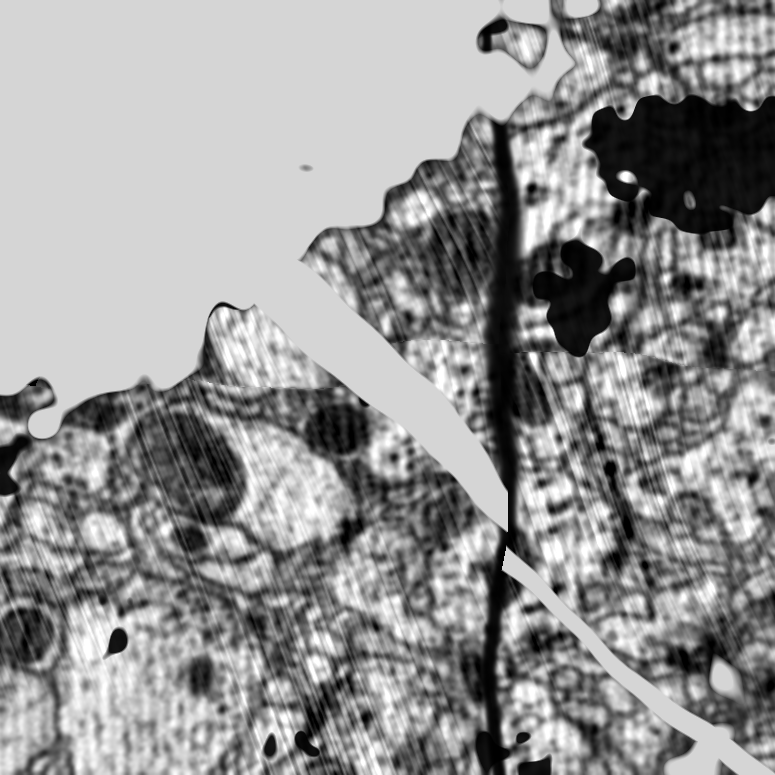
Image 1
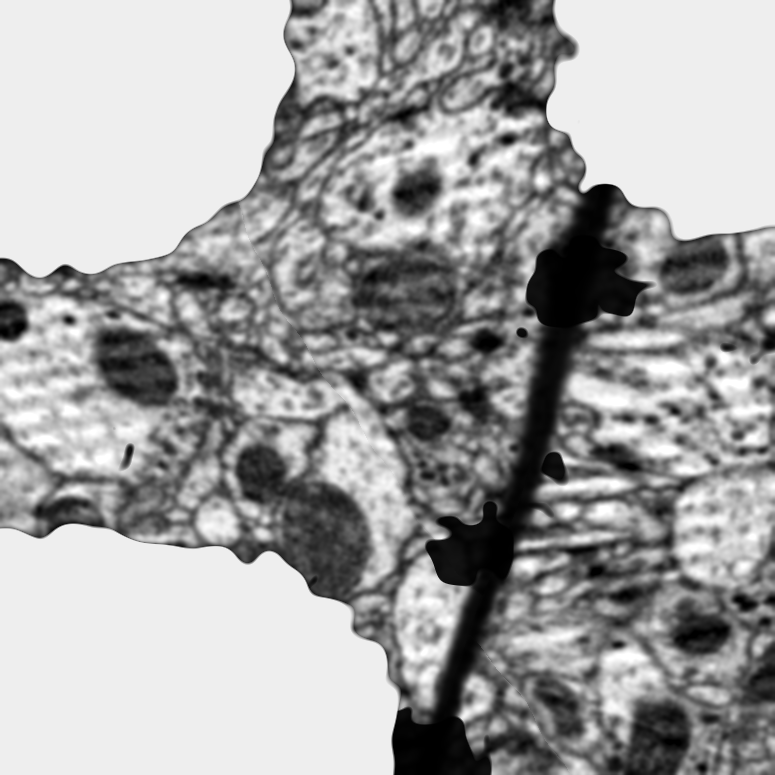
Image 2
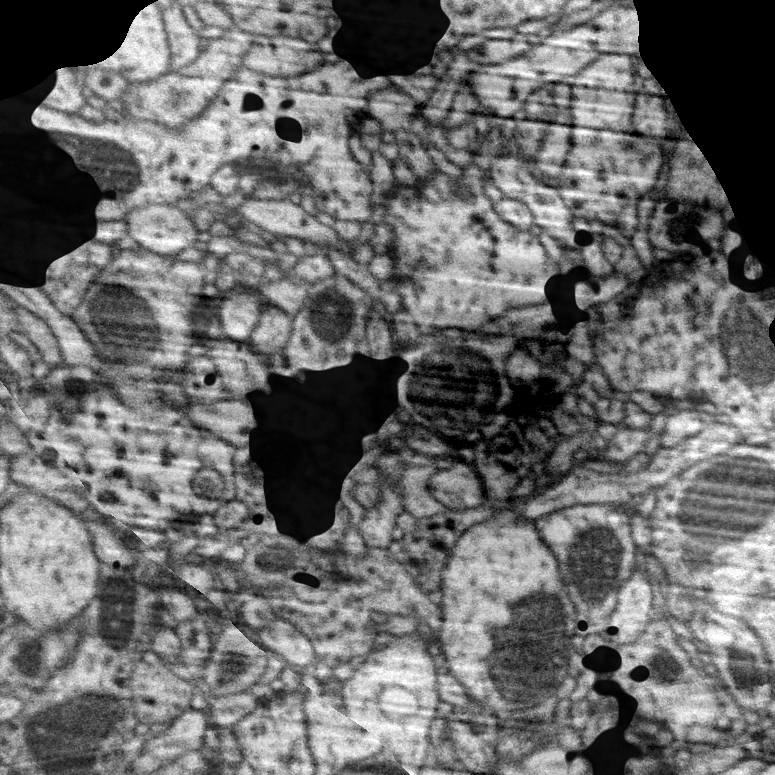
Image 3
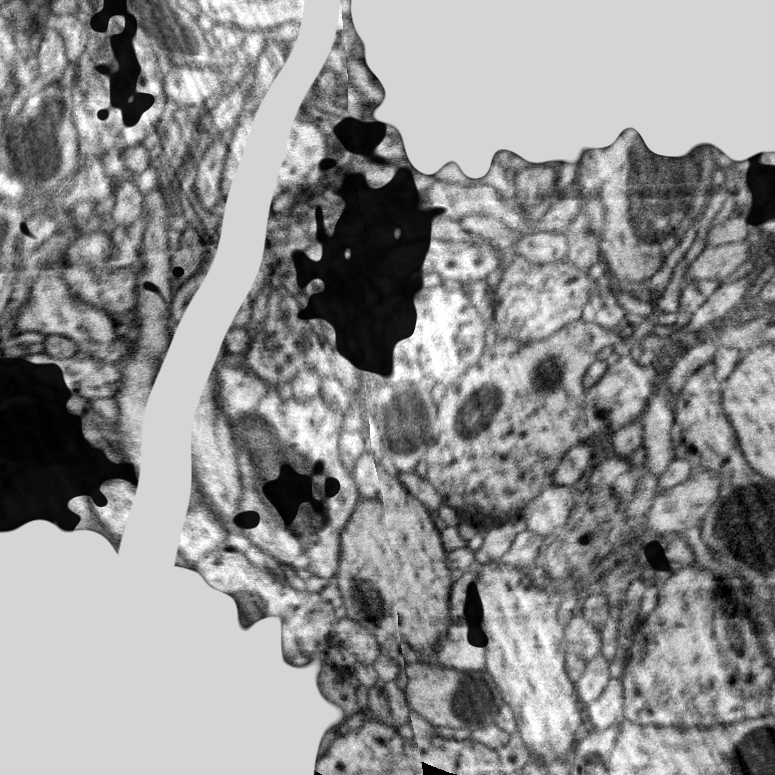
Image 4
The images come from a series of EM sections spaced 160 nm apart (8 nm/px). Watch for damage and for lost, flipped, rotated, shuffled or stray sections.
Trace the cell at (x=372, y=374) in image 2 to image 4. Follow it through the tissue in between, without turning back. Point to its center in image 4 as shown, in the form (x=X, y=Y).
(x=442, y=330)

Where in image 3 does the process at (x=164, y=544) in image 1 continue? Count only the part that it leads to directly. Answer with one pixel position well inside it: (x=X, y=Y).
(x=594, y=544)

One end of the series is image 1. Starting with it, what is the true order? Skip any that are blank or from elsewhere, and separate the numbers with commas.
1, 2, 3, 4

